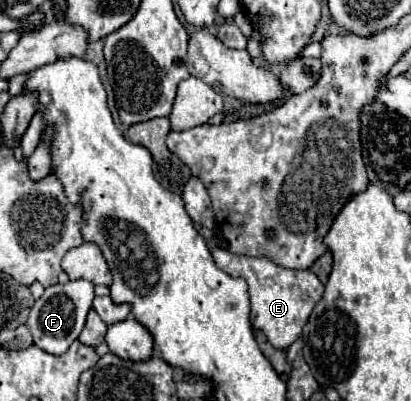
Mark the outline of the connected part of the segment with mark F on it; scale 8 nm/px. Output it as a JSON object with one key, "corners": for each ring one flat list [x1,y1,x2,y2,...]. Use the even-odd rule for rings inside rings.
{"corners":[[75,280,75,282,67,282,67,284,55,284,45,288,45,294,35,302,35,306,31,308,31,314,27,318,27,326,33,334,33,342,35,346,39,346,41,350,61,356,69,350,69,346,79,338,87,314,91,310,91,302,93,302,95,294,93,294,93,284,87,280]]}

